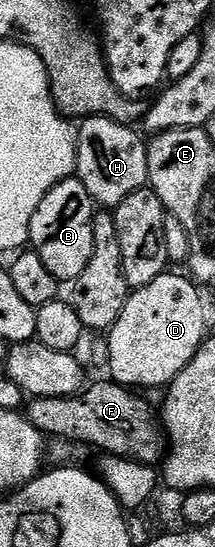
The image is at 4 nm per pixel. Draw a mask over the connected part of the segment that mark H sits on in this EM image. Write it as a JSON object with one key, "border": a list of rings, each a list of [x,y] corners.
{"border":[[[85,118],[79,123],[76,140],[76,172],[75,177],[90,192],[93,202],[100,208],[115,208],[134,192],[148,186],[148,148],[145,139],[135,134],[131,125],[115,122],[113,118]]]}

